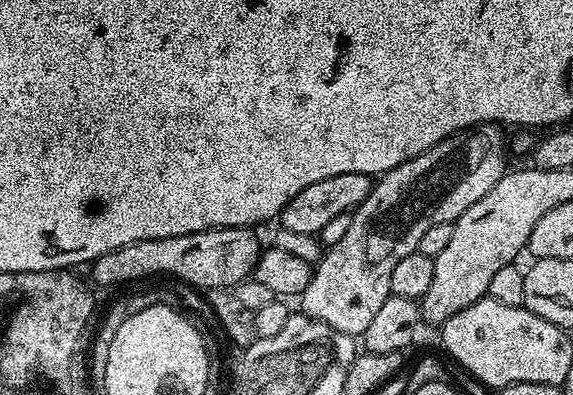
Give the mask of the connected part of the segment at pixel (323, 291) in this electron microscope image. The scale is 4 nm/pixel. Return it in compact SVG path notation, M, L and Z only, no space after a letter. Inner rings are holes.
M481 123L468 131L458 131L425 149L425 153L406 159L392 171L378 176L369 197L365 197L365 201L361 201L361 205L351 212L352 221L345 237L337 244L328 246L319 262L314 264L309 285L301 296L302 314L346 335L362 336L363 331L369 329L381 305L385 305L385 301L392 295L393 268L409 257L409 253L419 250L421 233L427 232L432 225L454 223L461 217L461 213L465 213L465 209L469 209L469 205L481 201L481 197L485 197L485 193L489 193L489 189L493 189L493 185L497 185L497 181L508 170L503 131L504 128L498 123Z

